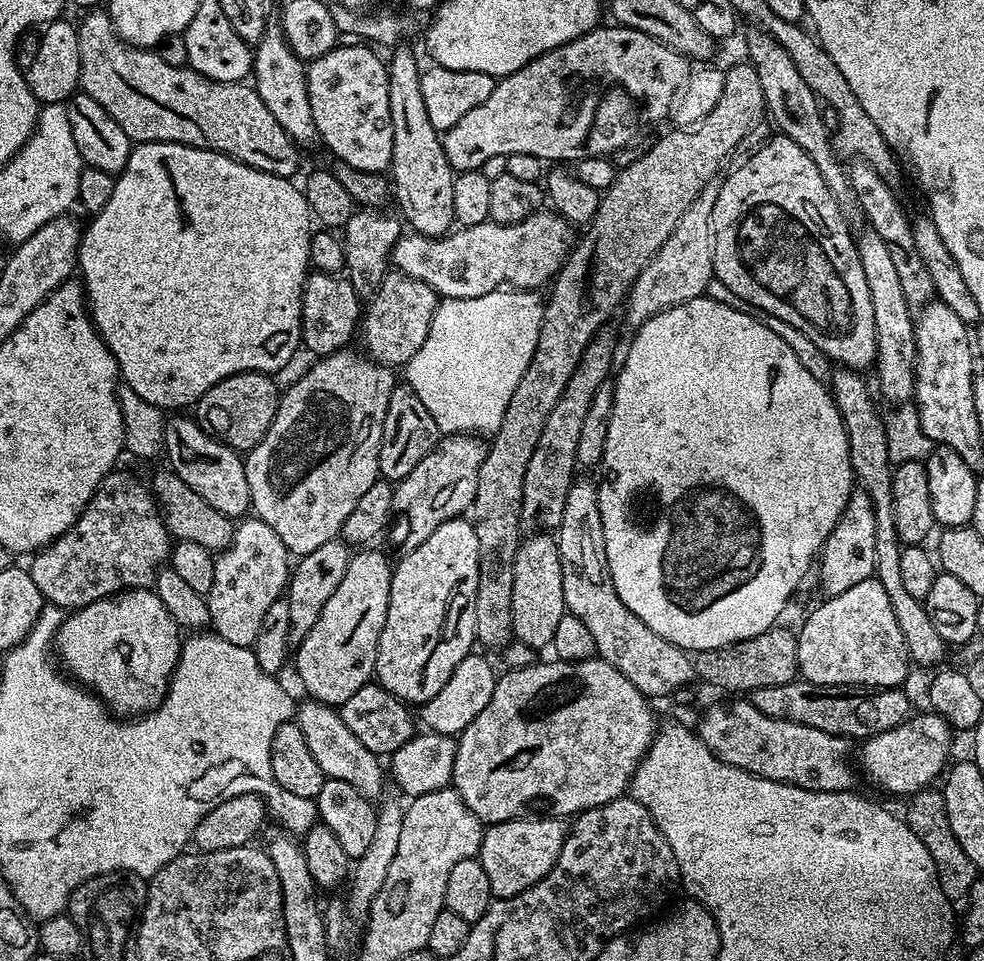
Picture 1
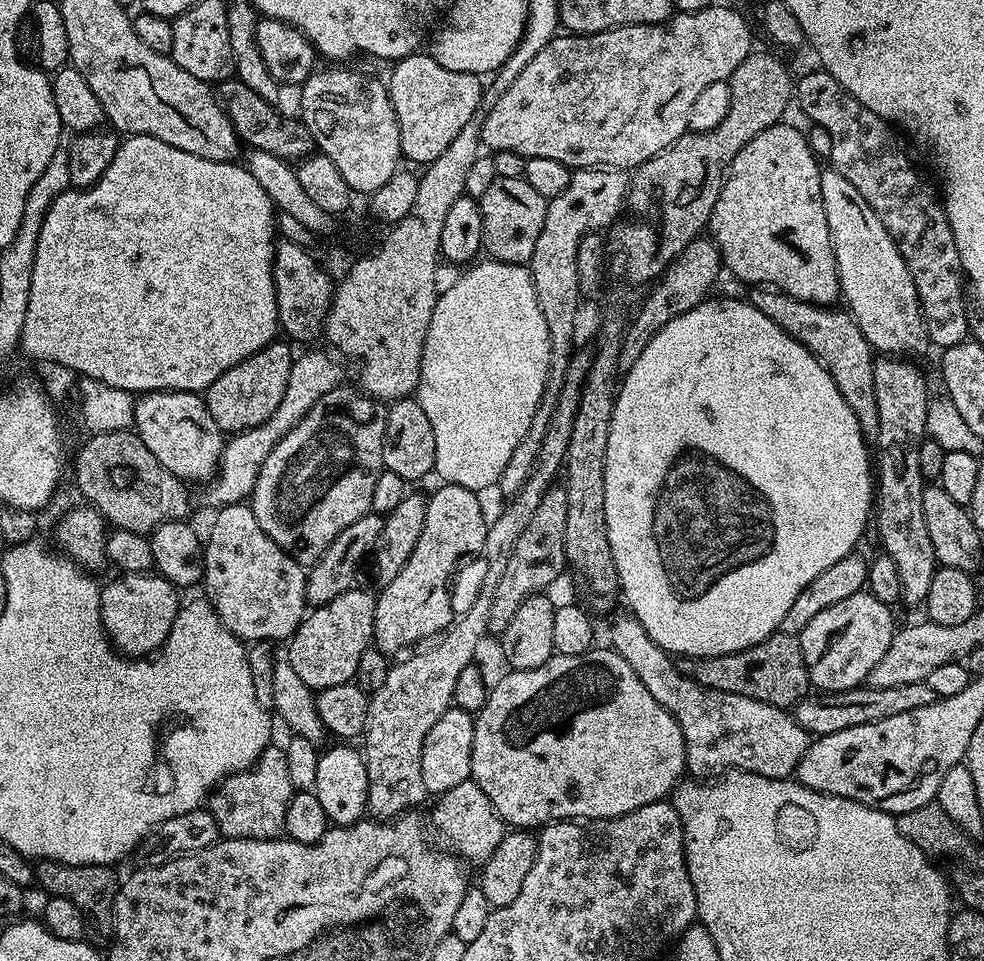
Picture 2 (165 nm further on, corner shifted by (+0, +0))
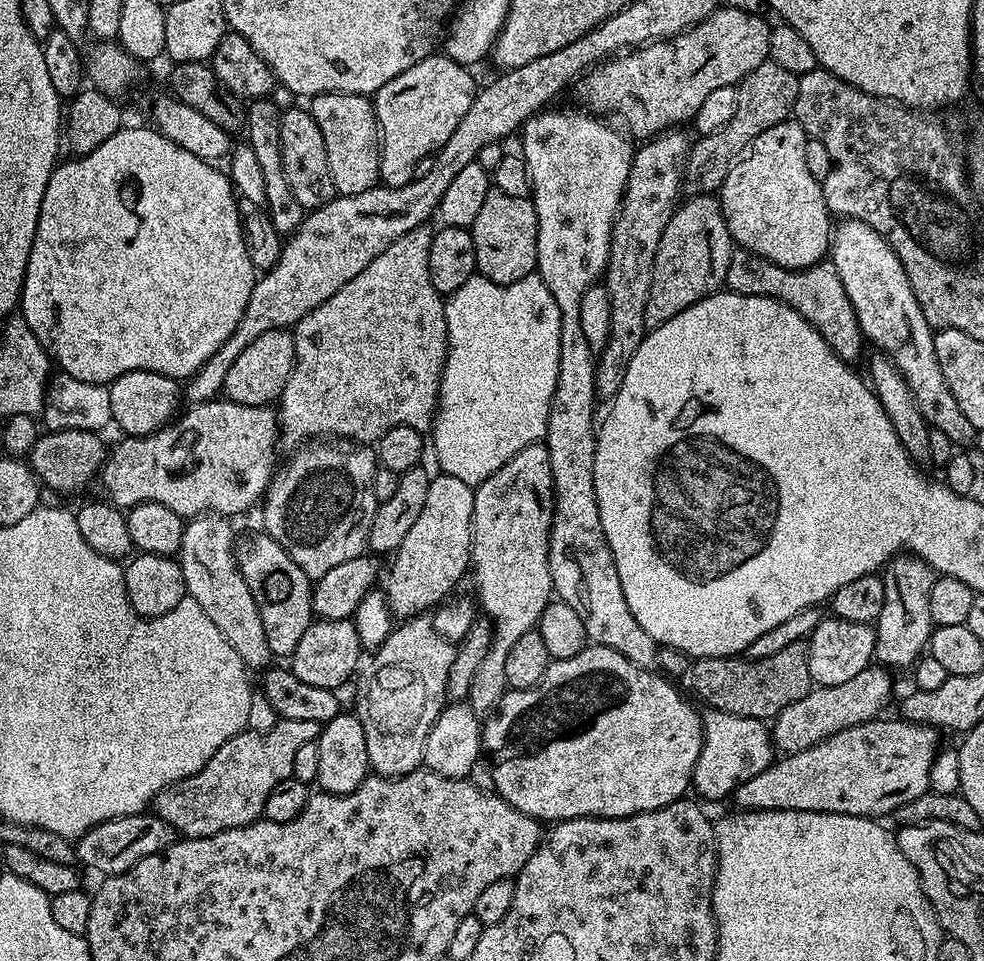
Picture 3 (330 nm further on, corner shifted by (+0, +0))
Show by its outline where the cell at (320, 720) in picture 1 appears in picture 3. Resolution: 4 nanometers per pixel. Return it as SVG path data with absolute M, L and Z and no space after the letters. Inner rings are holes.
M219 514L193 517L185 523L182 546L178 553L184 591L213 619L214 626L225 635L244 664L250 670L260 672L271 665L273 654L257 602L237 568L236 533L234 534L231 524L233 523L227 517Z

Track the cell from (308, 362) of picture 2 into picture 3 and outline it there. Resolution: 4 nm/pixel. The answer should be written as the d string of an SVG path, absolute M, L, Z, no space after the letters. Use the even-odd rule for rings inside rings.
M227 398L203 400L200 404L192 404L189 409L184 416L182 414L150 435L123 437L113 450L111 447L98 473L98 484L116 507L127 510L143 501L154 501L182 518L205 514L235 518L239 512L261 503L277 467L276 444L278 448L280 440L277 409L272 406L246 406Z

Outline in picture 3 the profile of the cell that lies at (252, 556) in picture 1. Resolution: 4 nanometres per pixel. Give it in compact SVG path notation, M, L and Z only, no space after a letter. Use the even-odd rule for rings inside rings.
M263 530L248 532L235 541L237 568L245 579L250 593L261 612L266 638L273 657L291 657L302 634L314 623L312 610L313 581L296 565L294 558L274 542L274 538Z

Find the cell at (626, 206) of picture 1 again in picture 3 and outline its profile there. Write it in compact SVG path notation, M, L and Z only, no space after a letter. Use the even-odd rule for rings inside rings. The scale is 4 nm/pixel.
M766 62L746 74L738 85L738 106L734 110L734 118L730 118L722 130L699 137L689 147L688 164L684 168L684 188L692 194L719 193L726 174L730 174L737 160L752 147L758 134L766 134L770 126L778 126L792 116L792 107L797 98L798 77L790 74L790 70L782 70L782 66Z

